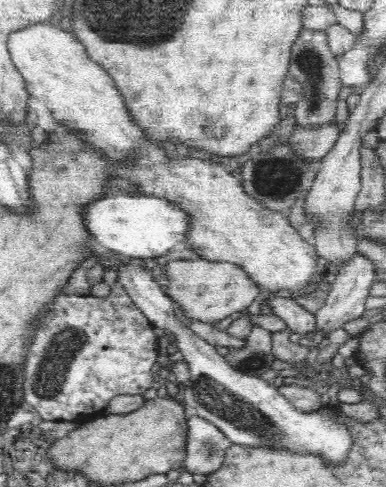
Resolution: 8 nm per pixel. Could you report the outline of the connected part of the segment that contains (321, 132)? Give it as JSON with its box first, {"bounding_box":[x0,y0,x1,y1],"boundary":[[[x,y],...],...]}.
{"bounding_box":[289,121,340,162],"boundary":[[[336,121],[316,130],[297,127],[289,139],[289,149],[296,157],[317,162],[334,147],[338,137],[340,131]]]}

